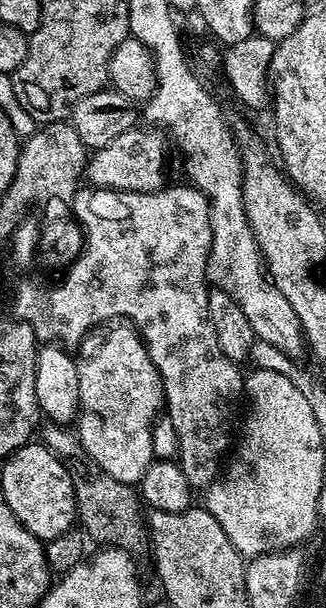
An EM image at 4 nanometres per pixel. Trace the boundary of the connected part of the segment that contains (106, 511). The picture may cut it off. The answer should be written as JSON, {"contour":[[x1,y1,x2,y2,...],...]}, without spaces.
{"contour":[[47,421,41,427,40,442,58,457,60,464,64,464,72,480,74,505,81,529,88,531,100,544,135,548,142,541,147,541,147,519,144,517,139,491,129,482,112,480,112,476,108,476,104,468,100,468,100,464,96,464,96,460,92,460,92,456,88,456,86,449,78,443,78,435,73,429]]}

